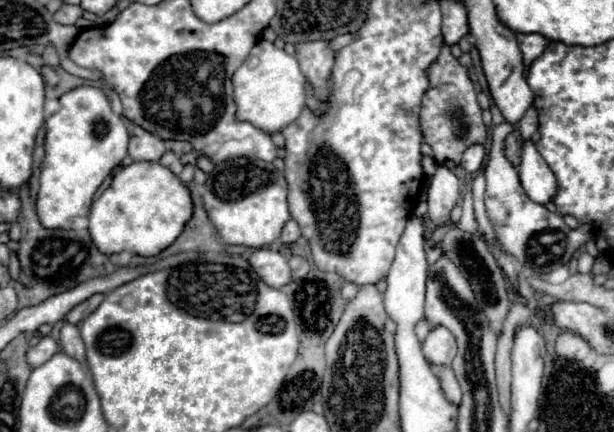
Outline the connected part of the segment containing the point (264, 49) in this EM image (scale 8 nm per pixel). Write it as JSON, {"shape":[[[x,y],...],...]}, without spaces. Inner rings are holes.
{"shape":[[[260,39],[248,59],[240,65],[236,75],[232,77],[234,83],[234,101],[238,105],[238,119],[256,125],[266,133],[282,131],[288,123],[292,123],[304,109],[306,95],[304,83],[306,77],[300,71],[298,59],[288,55],[284,49],[278,49],[274,43]]]}

